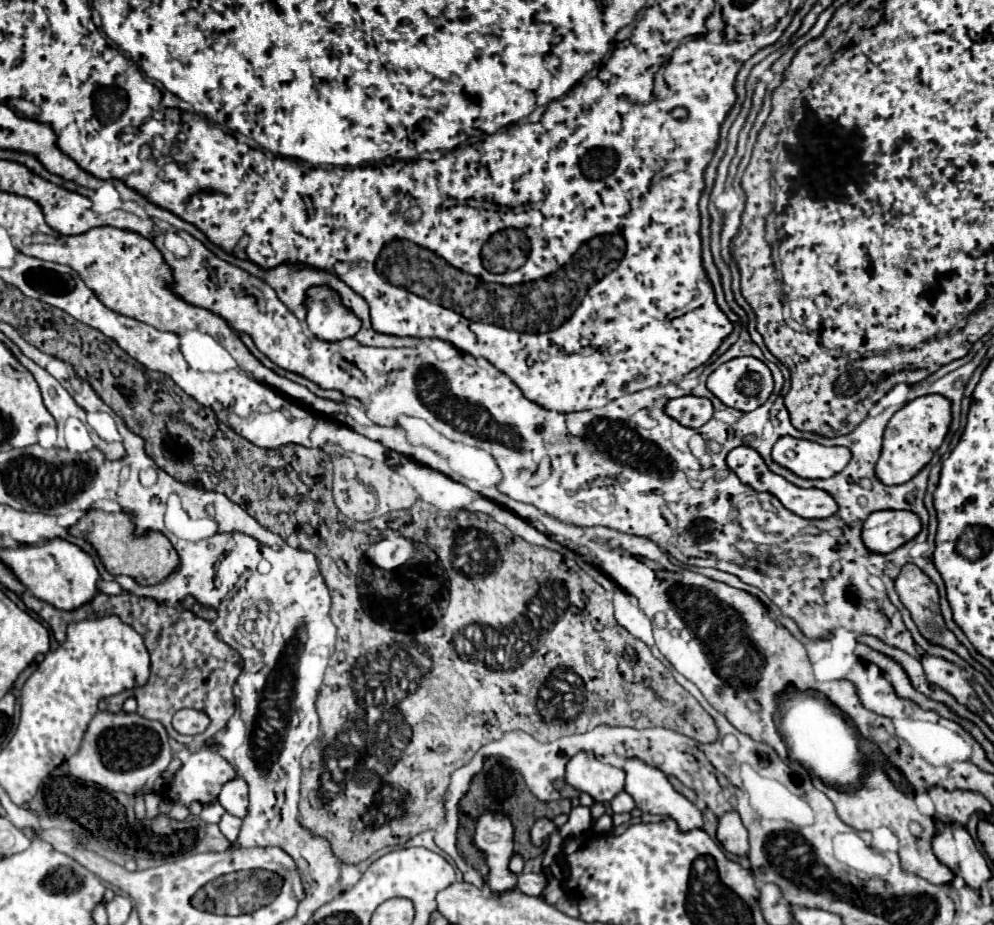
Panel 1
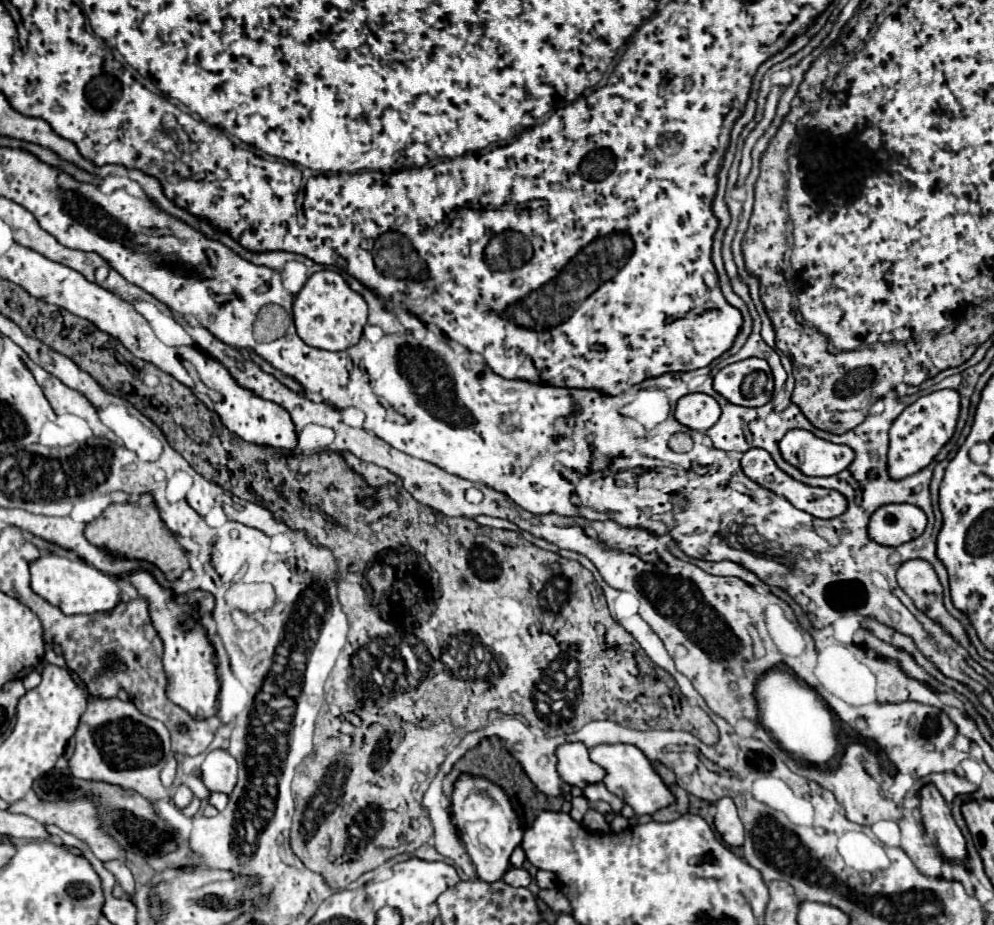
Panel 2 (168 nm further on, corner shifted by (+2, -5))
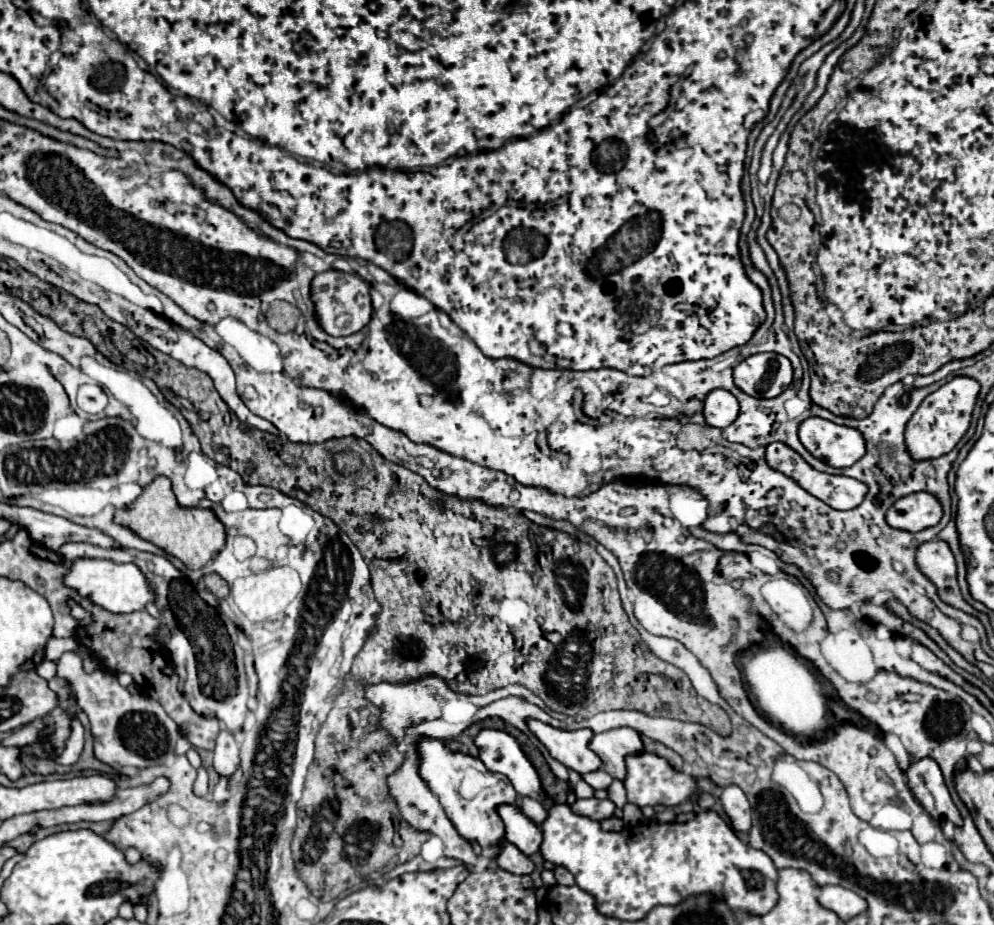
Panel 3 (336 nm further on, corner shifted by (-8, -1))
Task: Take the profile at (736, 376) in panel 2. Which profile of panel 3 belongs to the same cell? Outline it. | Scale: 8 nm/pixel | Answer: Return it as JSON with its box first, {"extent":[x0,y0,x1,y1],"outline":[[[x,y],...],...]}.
{"extent":[734,352,790,398],"outline":[[[774,352],[748,356],[734,368],[734,384],[752,398],[776,398],[790,382],[790,360]]]}

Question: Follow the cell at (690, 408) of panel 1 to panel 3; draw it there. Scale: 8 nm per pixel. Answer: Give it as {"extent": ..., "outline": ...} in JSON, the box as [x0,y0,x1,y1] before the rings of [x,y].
{"extent":[704,390,738,428],"outline":[[[712,390],[704,398],[706,424],[716,428],[730,426],[738,416],[738,400],[728,390]]]}

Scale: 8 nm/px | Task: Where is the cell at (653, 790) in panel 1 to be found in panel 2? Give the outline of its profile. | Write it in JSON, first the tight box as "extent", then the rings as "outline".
{"extent":[588,744,674,816],"outline":[[[600,744],[588,752],[590,752],[590,760],[604,768],[606,788],[612,794],[616,794],[620,800],[630,804],[638,816],[654,814],[656,810],[674,802],[674,796],[668,790],[668,786],[660,780],[660,776],[654,772],[650,760],[636,746],[632,746],[632,744]]]}

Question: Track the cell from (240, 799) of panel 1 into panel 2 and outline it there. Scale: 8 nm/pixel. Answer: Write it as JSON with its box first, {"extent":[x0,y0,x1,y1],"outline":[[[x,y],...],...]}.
{"extent":[202,750,238,794],"outline":[[[210,750],[202,762],[202,782],[212,792],[232,794],[238,780],[238,764],[228,750]]]}

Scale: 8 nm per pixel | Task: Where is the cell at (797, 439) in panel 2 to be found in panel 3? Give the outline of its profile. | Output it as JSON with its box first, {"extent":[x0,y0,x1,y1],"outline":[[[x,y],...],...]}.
{"extent":[798,416,866,468],"outline":[[[816,416],[800,424],[798,438],[814,458],[834,468],[848,468],[866,454],[866,444],[858,430],[836,426]]]}

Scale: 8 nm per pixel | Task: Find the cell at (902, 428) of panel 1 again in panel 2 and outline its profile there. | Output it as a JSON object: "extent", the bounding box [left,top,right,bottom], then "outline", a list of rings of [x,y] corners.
{"extent":[888,390,960,480],"outline":[[[936,390],[920,396],[910,404],[890,428],[890,450],[888,450],[888,474],[894,480],[912,476],[926,468],[942,446],[952,438],[960,414],[960,394],[956,390]]]}

